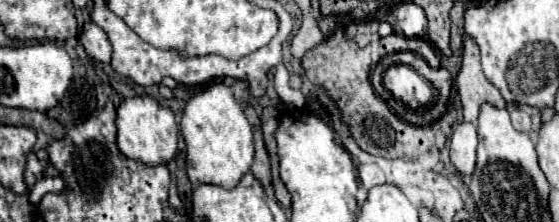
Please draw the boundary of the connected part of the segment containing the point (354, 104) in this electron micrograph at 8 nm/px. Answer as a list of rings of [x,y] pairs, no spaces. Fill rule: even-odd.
[[[337,23],[333,35],[329,35],[323,43],[319,43],[317,47],[309,49],[303,59],[301,65],[305,69],[307,79],[313,85],[319,85],[337,105],[339,113],[341,113],[341,121],[349,127],[351,137],[355,139],[355,143],[371,153],[371,155],[379,155],[379,157],[403,157],[403,159],[415,159],[417,155],[429,151],[431,147],[443,147],[445,141],[452,134],[452,125],[457,121],[457,112],[453,107],[449,107],[446,113],[435,123],[427,125],[427,127],[417,127],[411,125],[407,121],[403,121],[401,117],[397,117],[387,103],[373,91],[369,75],[371,69],[385,57],[397,51],[413,51],[413,53],[423,53],[423,59],[433,67],[438,69],[441,66],[440,58],[436,54],[434,48],[427,41],[420,37],[405,37],[405,35],[389,35],[377,41],[371,41],[367,47],[359,47],[353,39],[347,39],[347,31],[345,31],[345,23]]]

